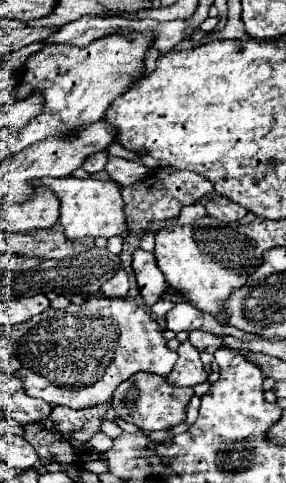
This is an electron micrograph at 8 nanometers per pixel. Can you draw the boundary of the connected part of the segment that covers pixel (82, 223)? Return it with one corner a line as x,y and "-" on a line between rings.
43,177
38,180
39,185
47,185
55,191
61,201
61,217
59,223
65,229
67,239
77,241
81,237
115,237
127,233
127,219
123,213
123,197
121,185
117,181
99,181
99,179
75,179
75,177
61,177
51,179

